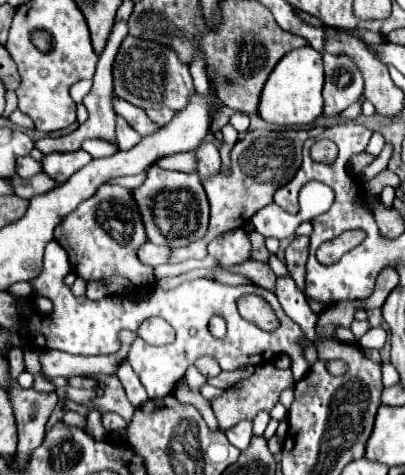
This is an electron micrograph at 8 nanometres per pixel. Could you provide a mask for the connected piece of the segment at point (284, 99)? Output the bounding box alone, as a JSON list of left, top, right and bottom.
[259,46,323,126]

